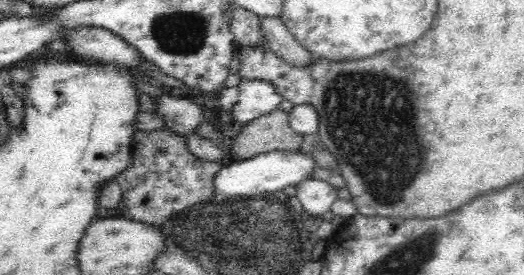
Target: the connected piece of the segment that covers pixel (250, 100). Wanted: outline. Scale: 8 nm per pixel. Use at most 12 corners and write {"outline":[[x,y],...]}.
{"outline":[[241,79],[233,120],[248,123],[283,102],[277,85]]}

